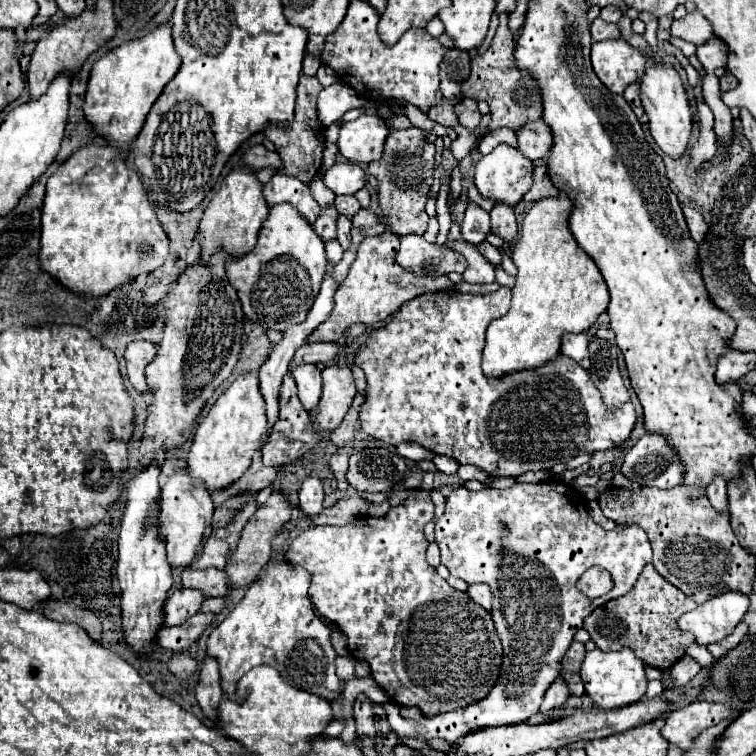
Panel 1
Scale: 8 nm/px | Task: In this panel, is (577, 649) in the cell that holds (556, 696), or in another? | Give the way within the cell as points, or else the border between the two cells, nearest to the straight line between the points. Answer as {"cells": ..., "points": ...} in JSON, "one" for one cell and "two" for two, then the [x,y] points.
{"cells":"two","points":[[561,675],[562,678],[565,678],[565,681],[567,682],[571,694]]}

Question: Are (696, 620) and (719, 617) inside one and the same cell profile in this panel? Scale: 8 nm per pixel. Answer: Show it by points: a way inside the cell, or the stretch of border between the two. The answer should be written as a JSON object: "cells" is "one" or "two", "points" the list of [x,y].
{"cells":"one","points":[[708,619]]}

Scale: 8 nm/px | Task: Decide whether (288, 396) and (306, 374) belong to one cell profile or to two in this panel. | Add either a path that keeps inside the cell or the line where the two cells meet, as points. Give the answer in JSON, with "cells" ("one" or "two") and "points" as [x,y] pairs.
{"cells":"two","points":[[289,373],[292,375],[292,378],[294,378],[294,380],[296,381],[298,396],[300,402],[302,403],[302,406],[309,413],[313,414]]}

